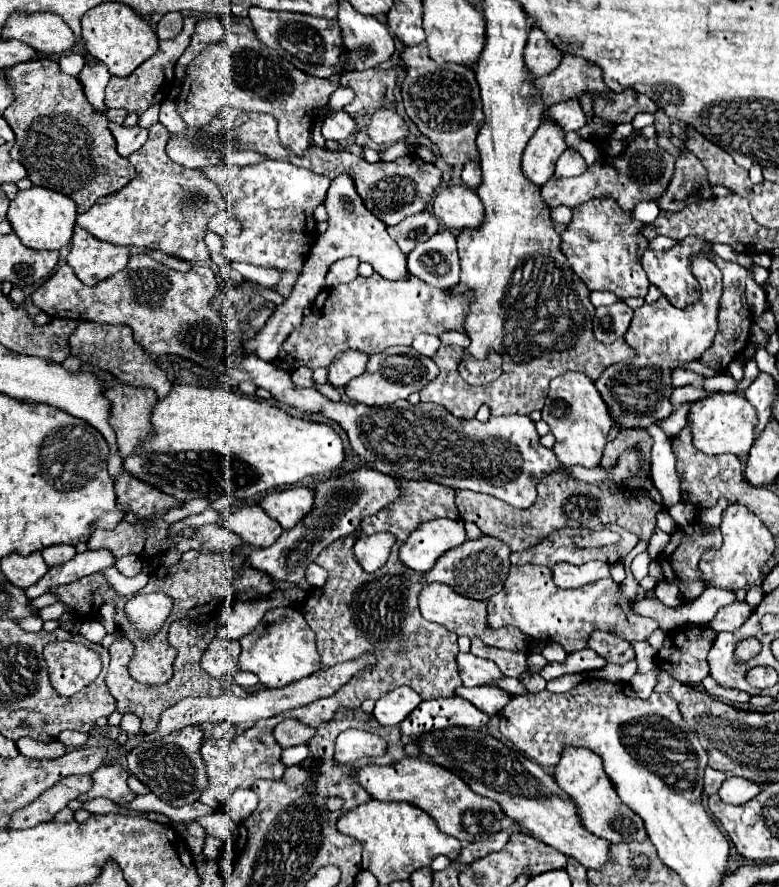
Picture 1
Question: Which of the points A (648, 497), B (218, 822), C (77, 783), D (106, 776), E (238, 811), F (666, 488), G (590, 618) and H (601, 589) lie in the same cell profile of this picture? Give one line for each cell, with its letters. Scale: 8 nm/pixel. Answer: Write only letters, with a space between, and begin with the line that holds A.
A
B
C
D
E
F
G H

